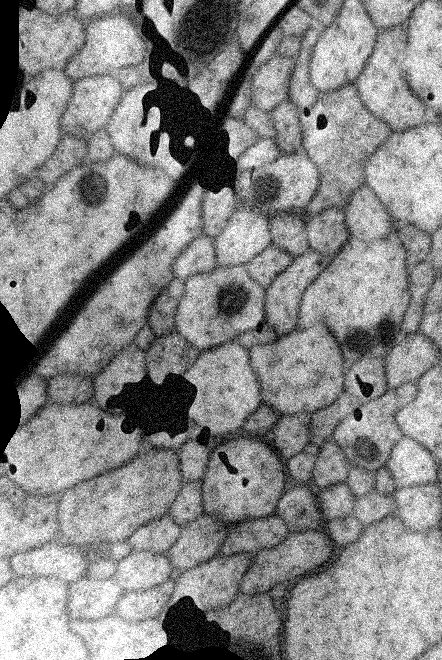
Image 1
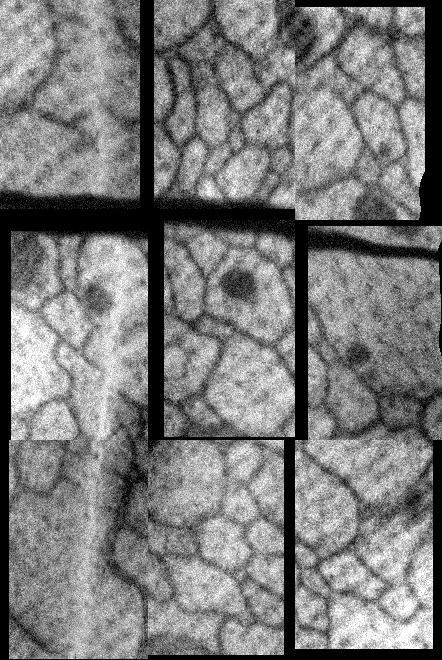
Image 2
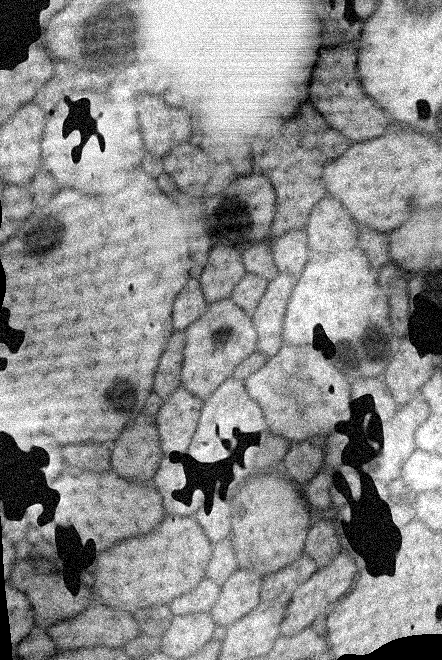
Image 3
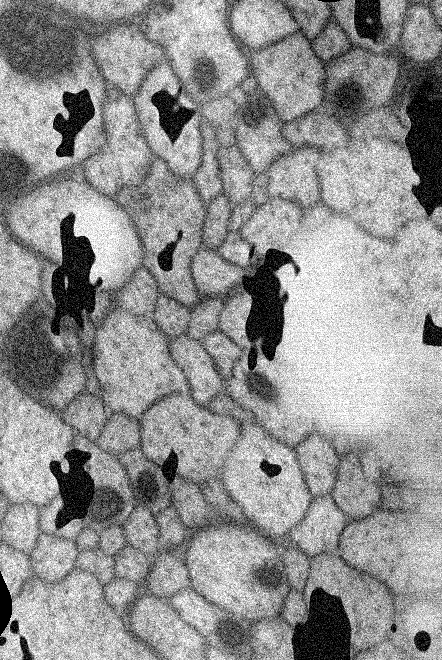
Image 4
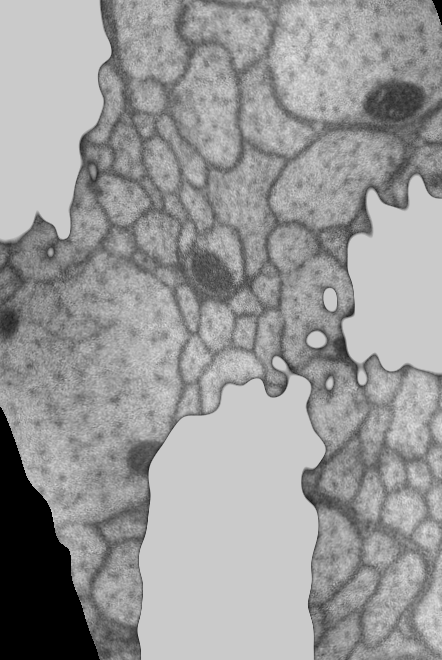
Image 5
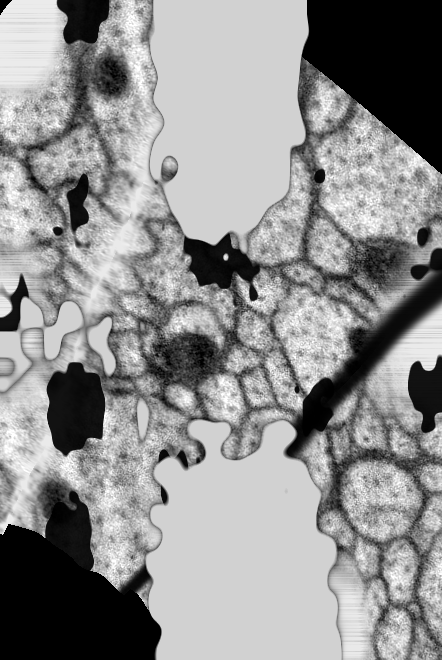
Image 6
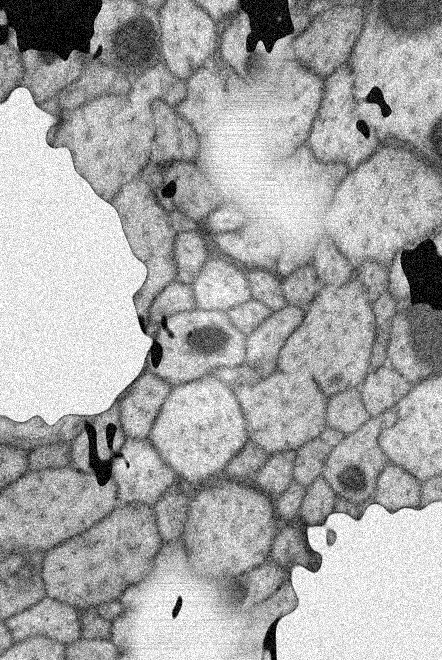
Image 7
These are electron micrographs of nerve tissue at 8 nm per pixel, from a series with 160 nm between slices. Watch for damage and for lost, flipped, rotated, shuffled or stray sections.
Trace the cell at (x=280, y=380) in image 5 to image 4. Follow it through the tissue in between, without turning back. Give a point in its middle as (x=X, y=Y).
(x=189, y=354)

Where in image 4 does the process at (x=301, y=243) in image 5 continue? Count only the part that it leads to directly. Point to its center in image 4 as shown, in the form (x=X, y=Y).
(x=139, y=298)

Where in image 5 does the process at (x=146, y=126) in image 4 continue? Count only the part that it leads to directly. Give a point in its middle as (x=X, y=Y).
(x=203, y=109)

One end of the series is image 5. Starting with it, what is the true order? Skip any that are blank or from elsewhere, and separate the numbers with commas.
5, 6, 3, 2, 1, 7, 4

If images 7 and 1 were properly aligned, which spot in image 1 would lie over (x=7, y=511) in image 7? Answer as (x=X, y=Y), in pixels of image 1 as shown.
(x=26, y=442)

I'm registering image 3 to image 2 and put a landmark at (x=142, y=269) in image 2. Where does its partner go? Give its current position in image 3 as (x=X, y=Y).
(x=310, y=282)

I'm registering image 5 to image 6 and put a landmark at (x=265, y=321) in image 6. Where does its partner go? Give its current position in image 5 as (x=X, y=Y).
(x=281, y=275)

